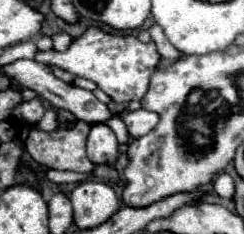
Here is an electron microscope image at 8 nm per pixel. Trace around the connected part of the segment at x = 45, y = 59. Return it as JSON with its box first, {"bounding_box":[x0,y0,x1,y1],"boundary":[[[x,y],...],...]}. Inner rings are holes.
{"bounding_box":[35,27,161,103],"boundary":[[[87,27],[85,33],[77,37],[67,51],[39,51],[35,59],[39,63],[55,65],[77,77],[93,81],[115,103],[129,103],[133,99],[143,99],[149,87],[149,79],[161,61],[161,55],[157,53],[153,41],[141,43],[135,35],[111,35],[101,27]]]}

